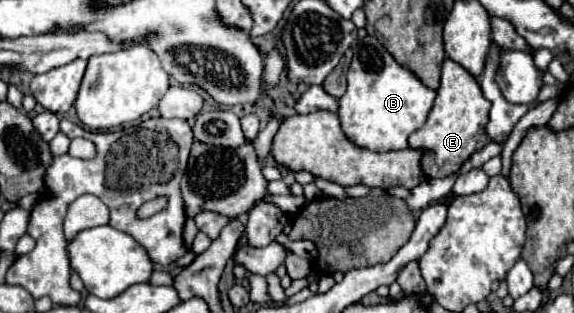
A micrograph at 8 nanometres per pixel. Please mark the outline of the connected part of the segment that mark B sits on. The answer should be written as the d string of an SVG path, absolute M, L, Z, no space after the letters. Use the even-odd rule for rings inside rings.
M365 36L353 48L353 60L347 72L347 90L339 98L337 116L345 136L359 148L389 152L407 148L411 132L419 130L433 106L435 92L423 86L413 72L395 62L377 38Z

